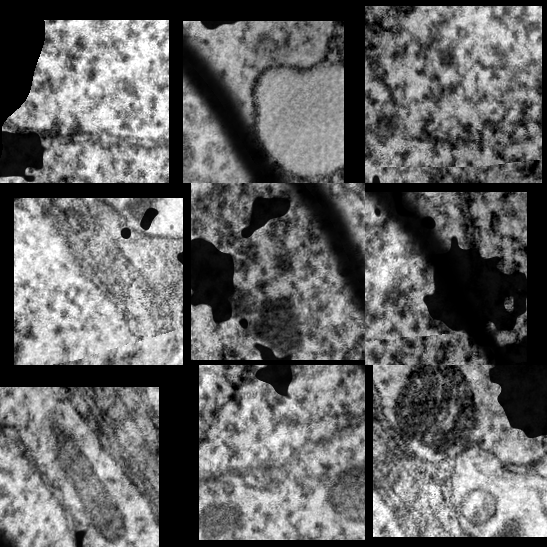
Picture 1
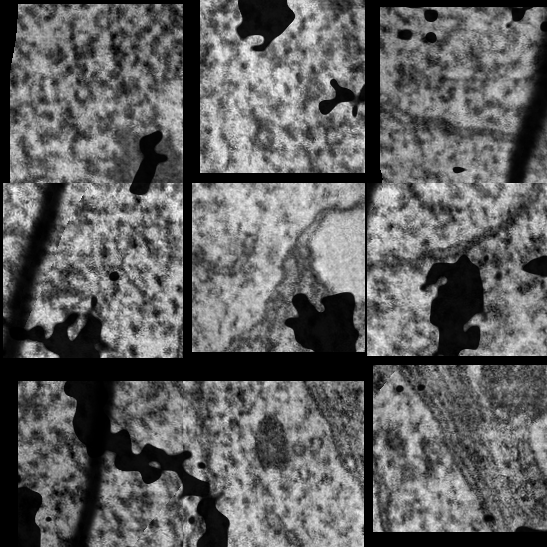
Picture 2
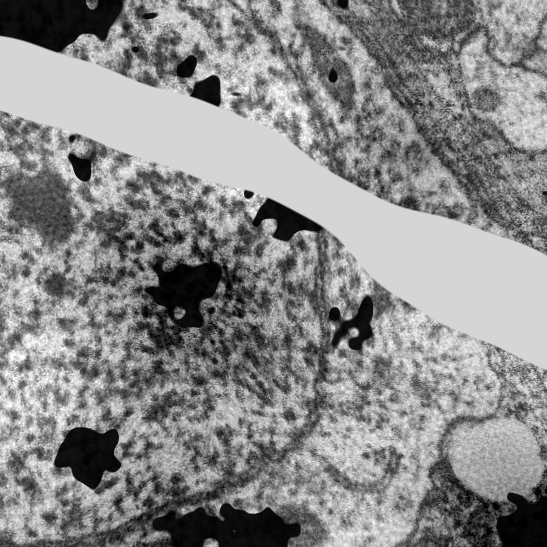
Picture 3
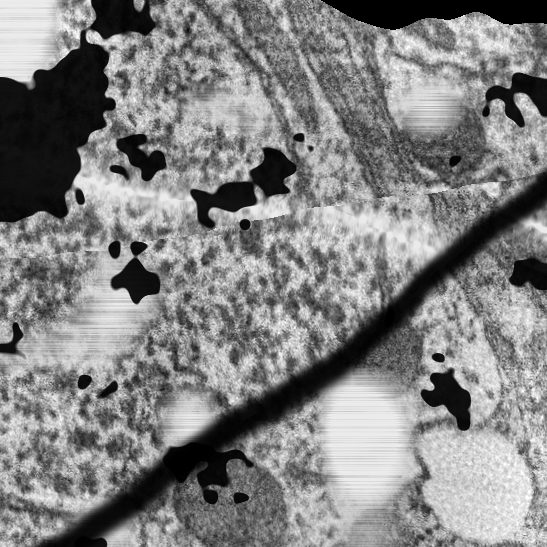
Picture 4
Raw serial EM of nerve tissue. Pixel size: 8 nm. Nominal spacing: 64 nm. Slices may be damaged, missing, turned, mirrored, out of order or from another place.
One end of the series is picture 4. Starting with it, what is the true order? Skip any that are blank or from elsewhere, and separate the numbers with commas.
4, 1, 3, 2

